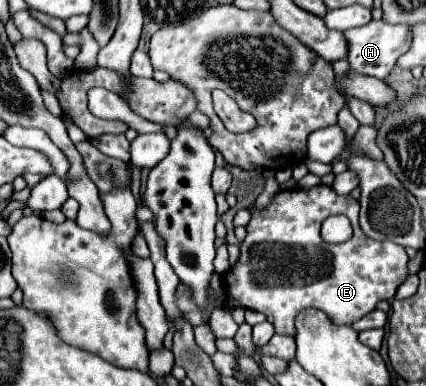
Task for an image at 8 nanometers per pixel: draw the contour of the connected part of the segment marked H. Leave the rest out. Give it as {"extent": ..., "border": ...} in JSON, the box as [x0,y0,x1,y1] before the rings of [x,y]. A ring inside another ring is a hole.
{"extent":[343,20,409,78],"border":[[[371,20],[365,28],[345,30],[343,36],[349,46],[347,60],[349,60],[351,68],[357,74],[365,74],[365,76],[387,78],[391,74],[397,58],[409,50],[409,26],[405,26],[405,24],[393,26],[393,24],[385,24],[383,20]]]}

